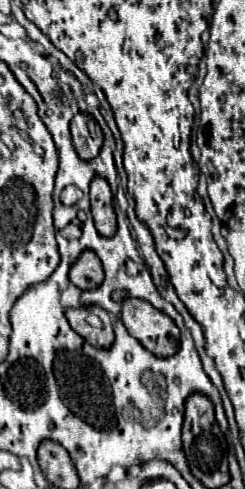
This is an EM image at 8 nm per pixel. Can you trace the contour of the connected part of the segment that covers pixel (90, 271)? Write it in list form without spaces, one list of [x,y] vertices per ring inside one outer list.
[[[90,250],[82,252],[78,262],[70,268],[70,282],[80,290],[94,290],[102,284],[104,270],[98,256]]]

